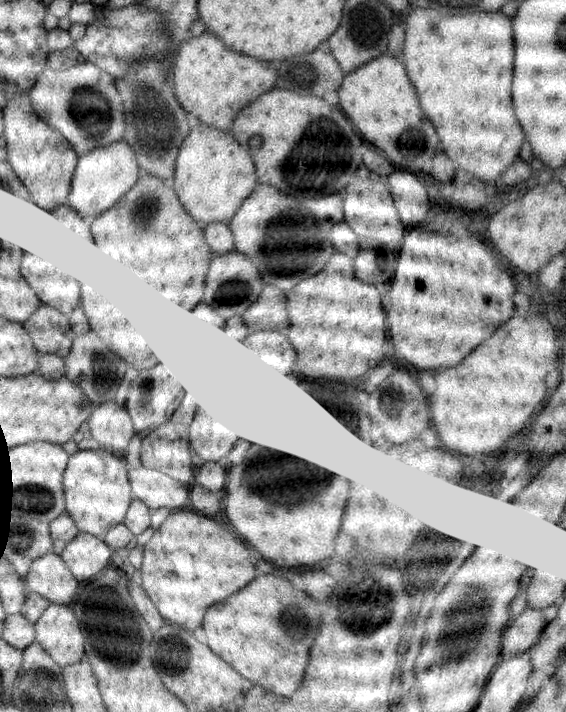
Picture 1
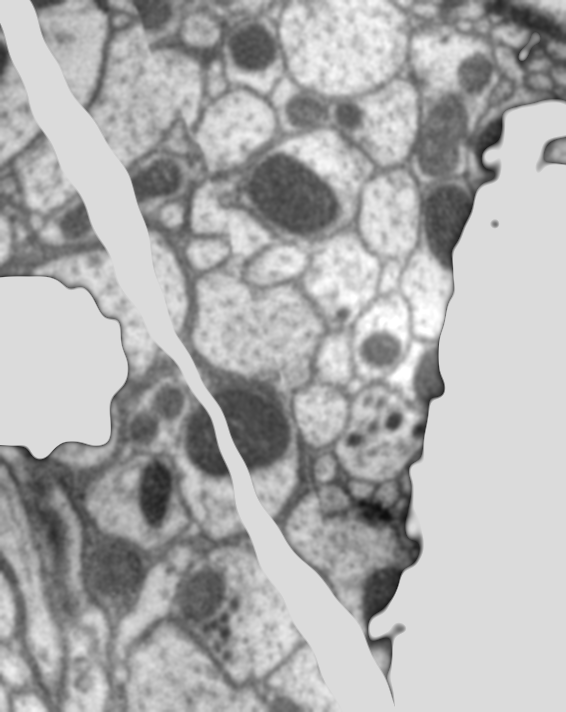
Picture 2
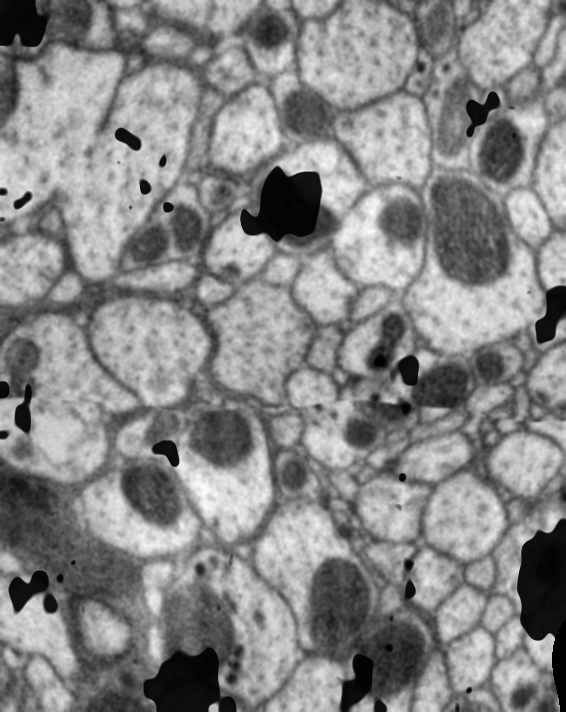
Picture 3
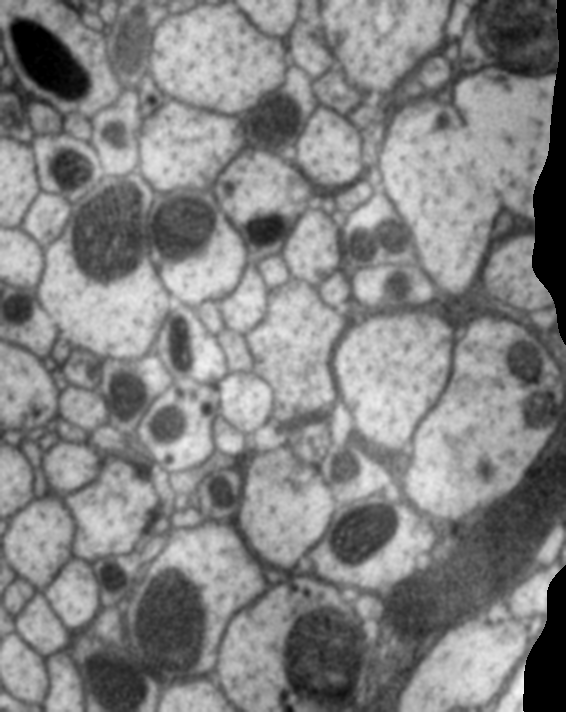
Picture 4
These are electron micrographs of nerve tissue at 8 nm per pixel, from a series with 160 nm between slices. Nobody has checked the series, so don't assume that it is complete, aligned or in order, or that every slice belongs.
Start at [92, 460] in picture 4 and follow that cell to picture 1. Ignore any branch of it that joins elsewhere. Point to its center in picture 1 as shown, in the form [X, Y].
[153, 488]

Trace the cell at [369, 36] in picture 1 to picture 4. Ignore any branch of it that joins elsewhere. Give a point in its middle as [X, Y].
[309, 50]

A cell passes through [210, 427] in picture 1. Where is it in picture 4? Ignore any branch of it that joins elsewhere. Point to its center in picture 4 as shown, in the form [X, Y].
[247, 401]

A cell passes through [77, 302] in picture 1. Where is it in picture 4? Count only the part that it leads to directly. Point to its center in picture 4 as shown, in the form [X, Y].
[14, 255]

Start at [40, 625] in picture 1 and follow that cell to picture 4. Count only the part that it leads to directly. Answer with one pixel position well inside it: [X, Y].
[26, 675]

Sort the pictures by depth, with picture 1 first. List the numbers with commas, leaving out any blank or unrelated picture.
1, 2, 3, 4

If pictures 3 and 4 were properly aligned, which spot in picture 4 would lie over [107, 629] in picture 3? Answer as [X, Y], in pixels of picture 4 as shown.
[403, 659]

